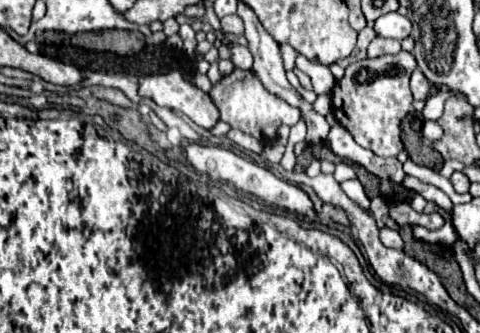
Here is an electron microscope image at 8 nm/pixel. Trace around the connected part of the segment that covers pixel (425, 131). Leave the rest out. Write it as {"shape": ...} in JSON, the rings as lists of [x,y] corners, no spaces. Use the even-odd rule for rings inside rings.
{"shape":[[[424,121],[422,128],[422,135],[429,141],[436,141],[440,139],[443,130],[435,121]]]}

